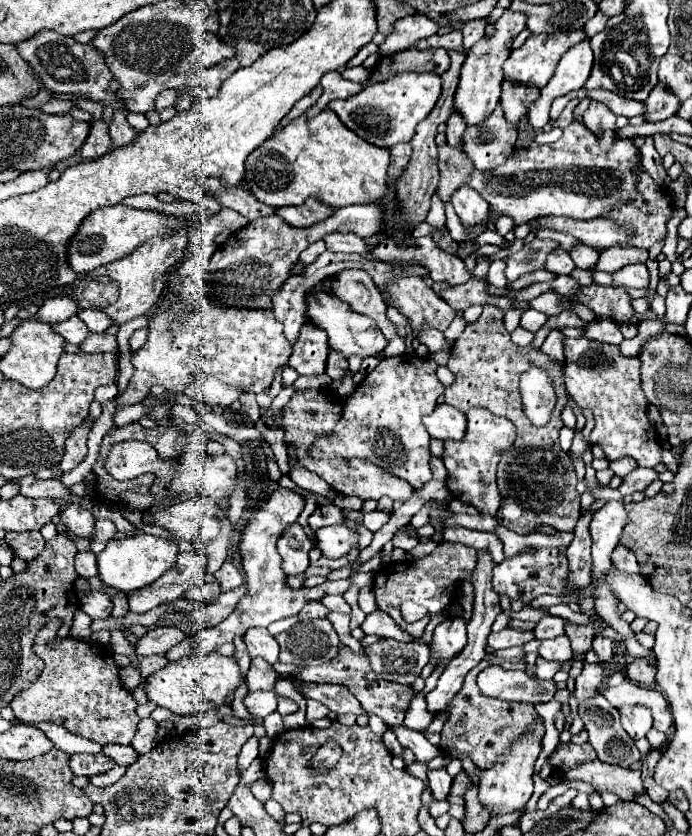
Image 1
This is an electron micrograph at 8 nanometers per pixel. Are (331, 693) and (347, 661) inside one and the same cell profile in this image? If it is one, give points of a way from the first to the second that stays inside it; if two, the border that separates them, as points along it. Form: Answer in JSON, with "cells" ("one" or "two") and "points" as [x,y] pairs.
{"cells":"two","points":[[299,682],[342,684],[351,691],[351,694],[357,697],[365,713]]}

